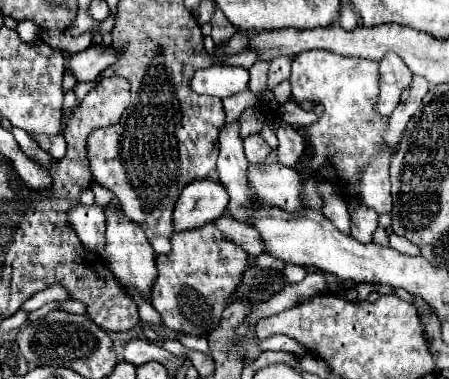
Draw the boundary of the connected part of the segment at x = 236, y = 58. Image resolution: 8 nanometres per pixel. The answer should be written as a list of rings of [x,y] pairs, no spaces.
[[[244,50],[240,54],[234,54],[234,56],[228,56],[228,58],[222,58],[222,64],[234,64],[234,66],[242,66],[242,68],[250,68],[254,62],[256,62],[256,52],[254,50]]]

